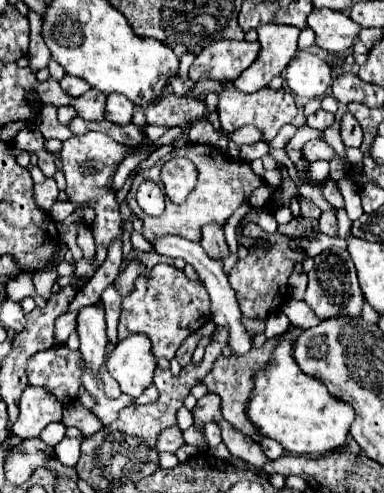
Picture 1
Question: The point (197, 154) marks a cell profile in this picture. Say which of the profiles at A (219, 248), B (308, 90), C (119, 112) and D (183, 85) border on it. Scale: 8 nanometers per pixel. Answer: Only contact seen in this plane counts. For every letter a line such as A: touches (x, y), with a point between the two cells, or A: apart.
A: touches (206, 224)
B: apart
C: apart
D: apart

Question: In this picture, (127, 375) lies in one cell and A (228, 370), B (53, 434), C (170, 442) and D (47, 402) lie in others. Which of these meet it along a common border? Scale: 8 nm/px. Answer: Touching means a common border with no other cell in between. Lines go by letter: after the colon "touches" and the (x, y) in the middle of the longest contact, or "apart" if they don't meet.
A: apart
B: apart
C: apart
D: apart

